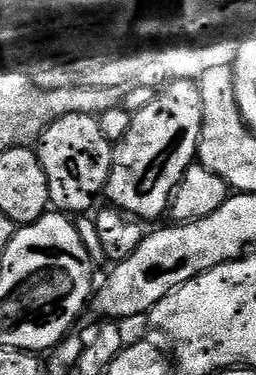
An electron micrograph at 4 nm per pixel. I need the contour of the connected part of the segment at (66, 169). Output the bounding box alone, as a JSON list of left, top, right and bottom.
[36,112,114,214]

